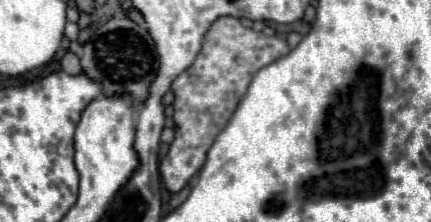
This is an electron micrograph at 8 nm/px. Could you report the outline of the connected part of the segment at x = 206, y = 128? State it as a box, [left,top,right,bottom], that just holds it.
[159,16,291,192]

